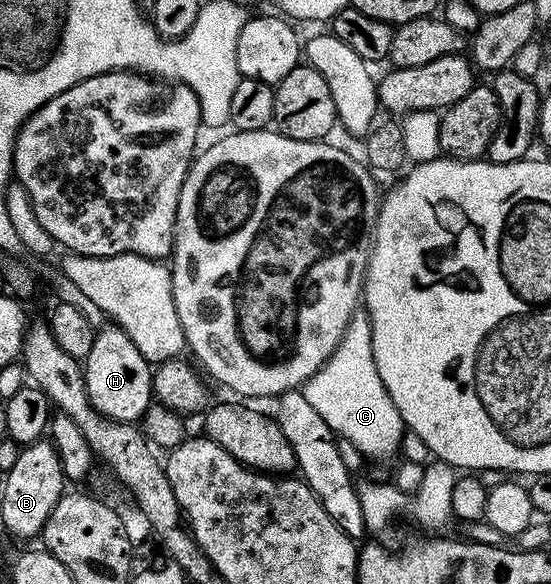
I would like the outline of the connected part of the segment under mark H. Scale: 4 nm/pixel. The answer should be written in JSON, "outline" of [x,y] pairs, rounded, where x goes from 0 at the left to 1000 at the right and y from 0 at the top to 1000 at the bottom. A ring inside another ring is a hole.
{"outline":[[[192,557],[171,572],[165,604],[151,616],[151,634],[165,693],[209,724],[247,726],[279,688],[279,630],[220,560]]]}

